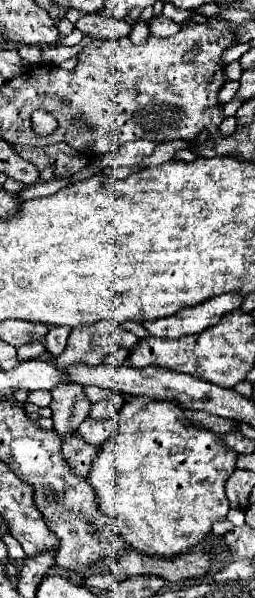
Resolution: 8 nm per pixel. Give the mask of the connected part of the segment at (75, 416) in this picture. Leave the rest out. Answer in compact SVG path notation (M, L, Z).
M59 385L57 389L51 391L53 401L51 401L51 411L53 411L53 421L55 421L55 431L59 437L65 437L69 431L75 431L83 419L91 411L91 403L83 395L81 385Z

